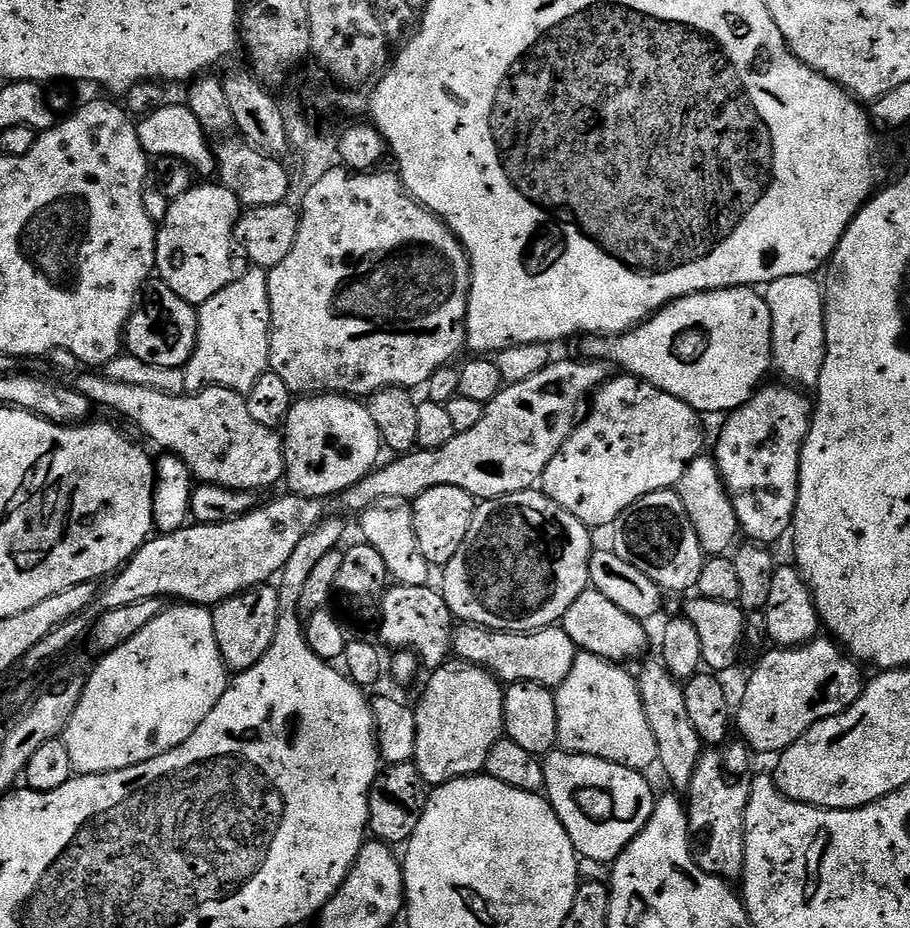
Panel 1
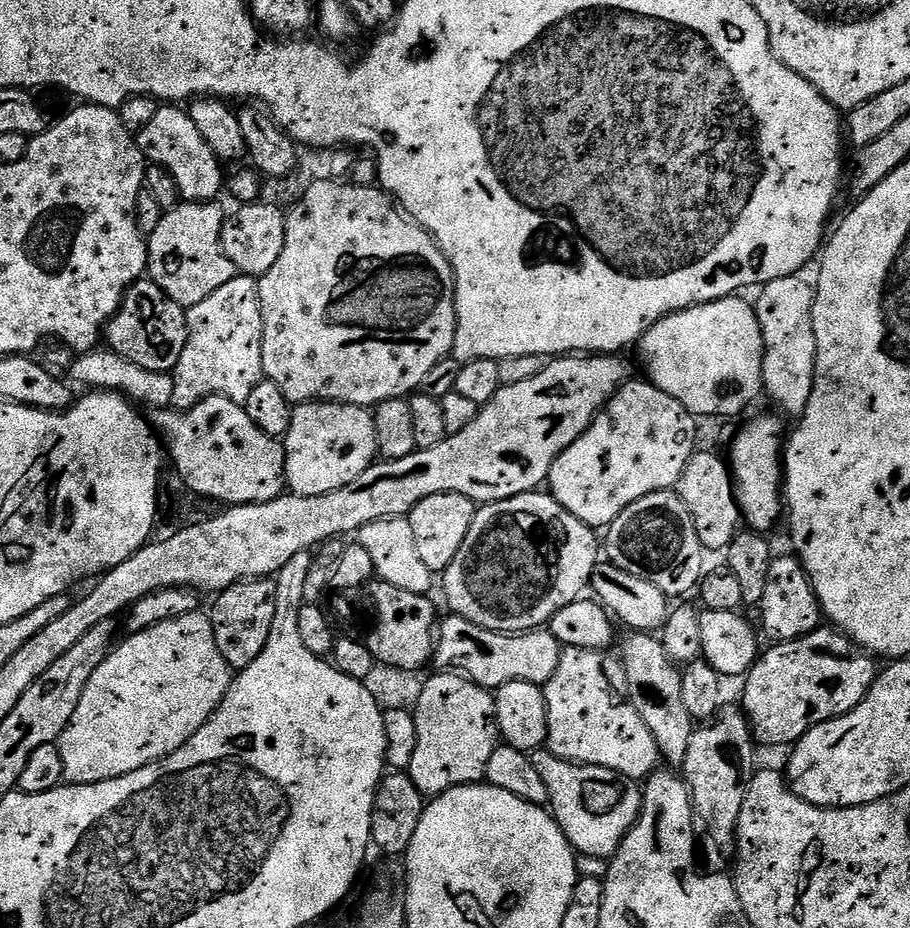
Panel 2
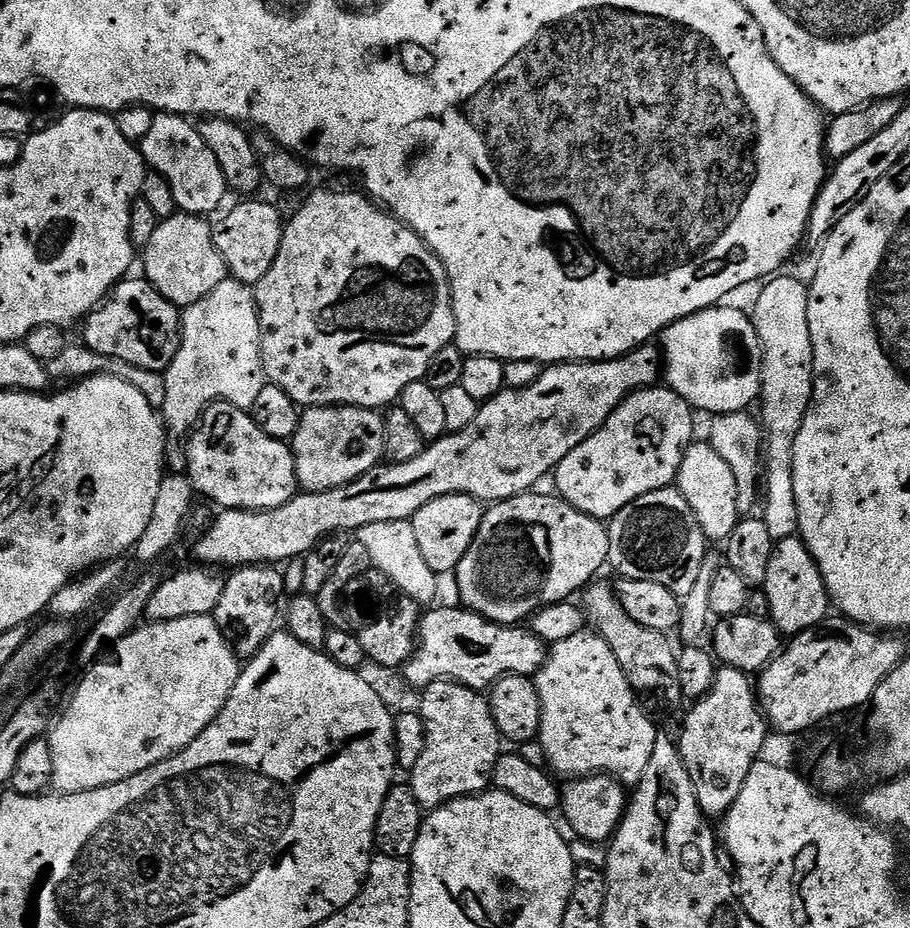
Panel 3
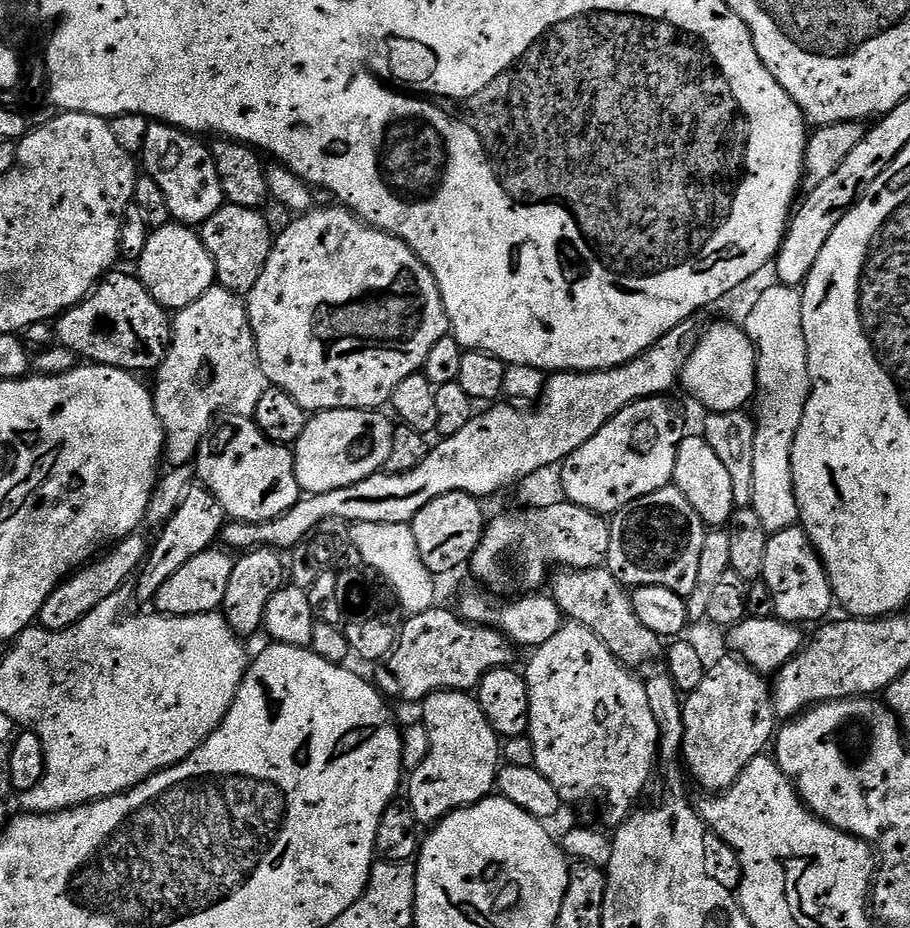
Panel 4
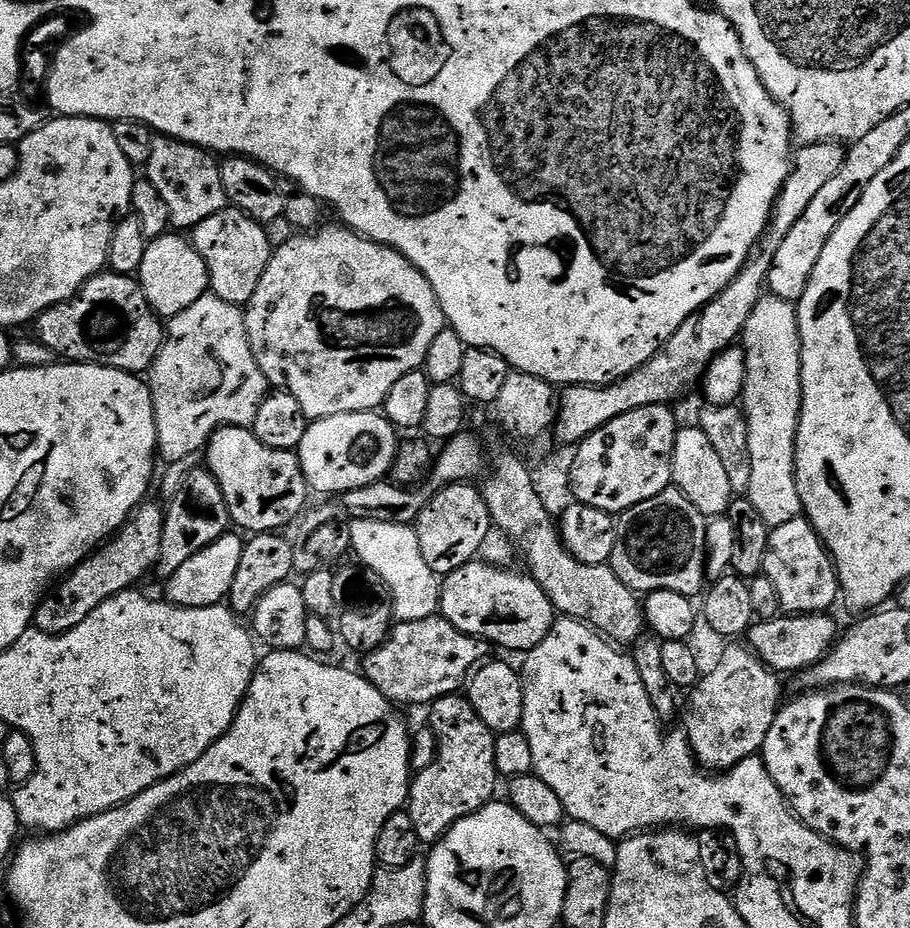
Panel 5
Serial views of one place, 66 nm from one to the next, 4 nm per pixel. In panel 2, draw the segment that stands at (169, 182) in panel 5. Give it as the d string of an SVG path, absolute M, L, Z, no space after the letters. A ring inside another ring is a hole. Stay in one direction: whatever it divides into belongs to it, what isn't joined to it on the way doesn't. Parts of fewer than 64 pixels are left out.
M161 106L152 121L141 132L135 133L135 138L148 164L157 164L170 170L185 201L215 201L216 195L225 187L226 172L220 169L223 168L221 160L216 157L214 150L210 150L206 138L202 138L198 126L194 126L183 107Z

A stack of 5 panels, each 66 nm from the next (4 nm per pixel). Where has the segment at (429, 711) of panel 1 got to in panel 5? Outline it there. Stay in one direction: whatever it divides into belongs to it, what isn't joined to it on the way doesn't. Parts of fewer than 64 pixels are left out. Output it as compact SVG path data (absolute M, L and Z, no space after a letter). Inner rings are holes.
M453 694L440 696L431 704L431 729L438 741L438 754L436 761L426 770L415 773L412 783L408 786L408 803L406 811L410 822L414 822L414 831L418 833L421 845L431 846L437 844L458 821L467 816L473 816L480 808L493 803L496 792L496 742L497 733L490 731L486 722L478 718L474 706L468 700L467 695Z

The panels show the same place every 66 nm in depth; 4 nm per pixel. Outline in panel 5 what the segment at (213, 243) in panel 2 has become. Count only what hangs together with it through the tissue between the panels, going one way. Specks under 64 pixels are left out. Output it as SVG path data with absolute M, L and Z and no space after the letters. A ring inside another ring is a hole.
M165 234L149 243L146 258L142 258L142 266L138 279L150 306L161 318L171 318L182 314L186 306L194 306L198 298L202 298L209 291L208 271L206 262L192 245L191 239L184 240L180 234Z

